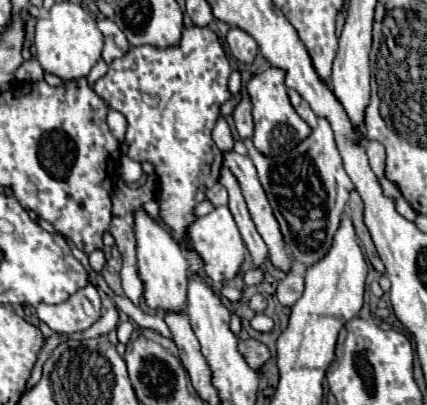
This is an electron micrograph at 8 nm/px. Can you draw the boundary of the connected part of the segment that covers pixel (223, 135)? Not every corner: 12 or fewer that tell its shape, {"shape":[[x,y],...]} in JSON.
{"shape":[[225,118],[213,128],[213,140],[223,152],[233,150],[231,130]]}

